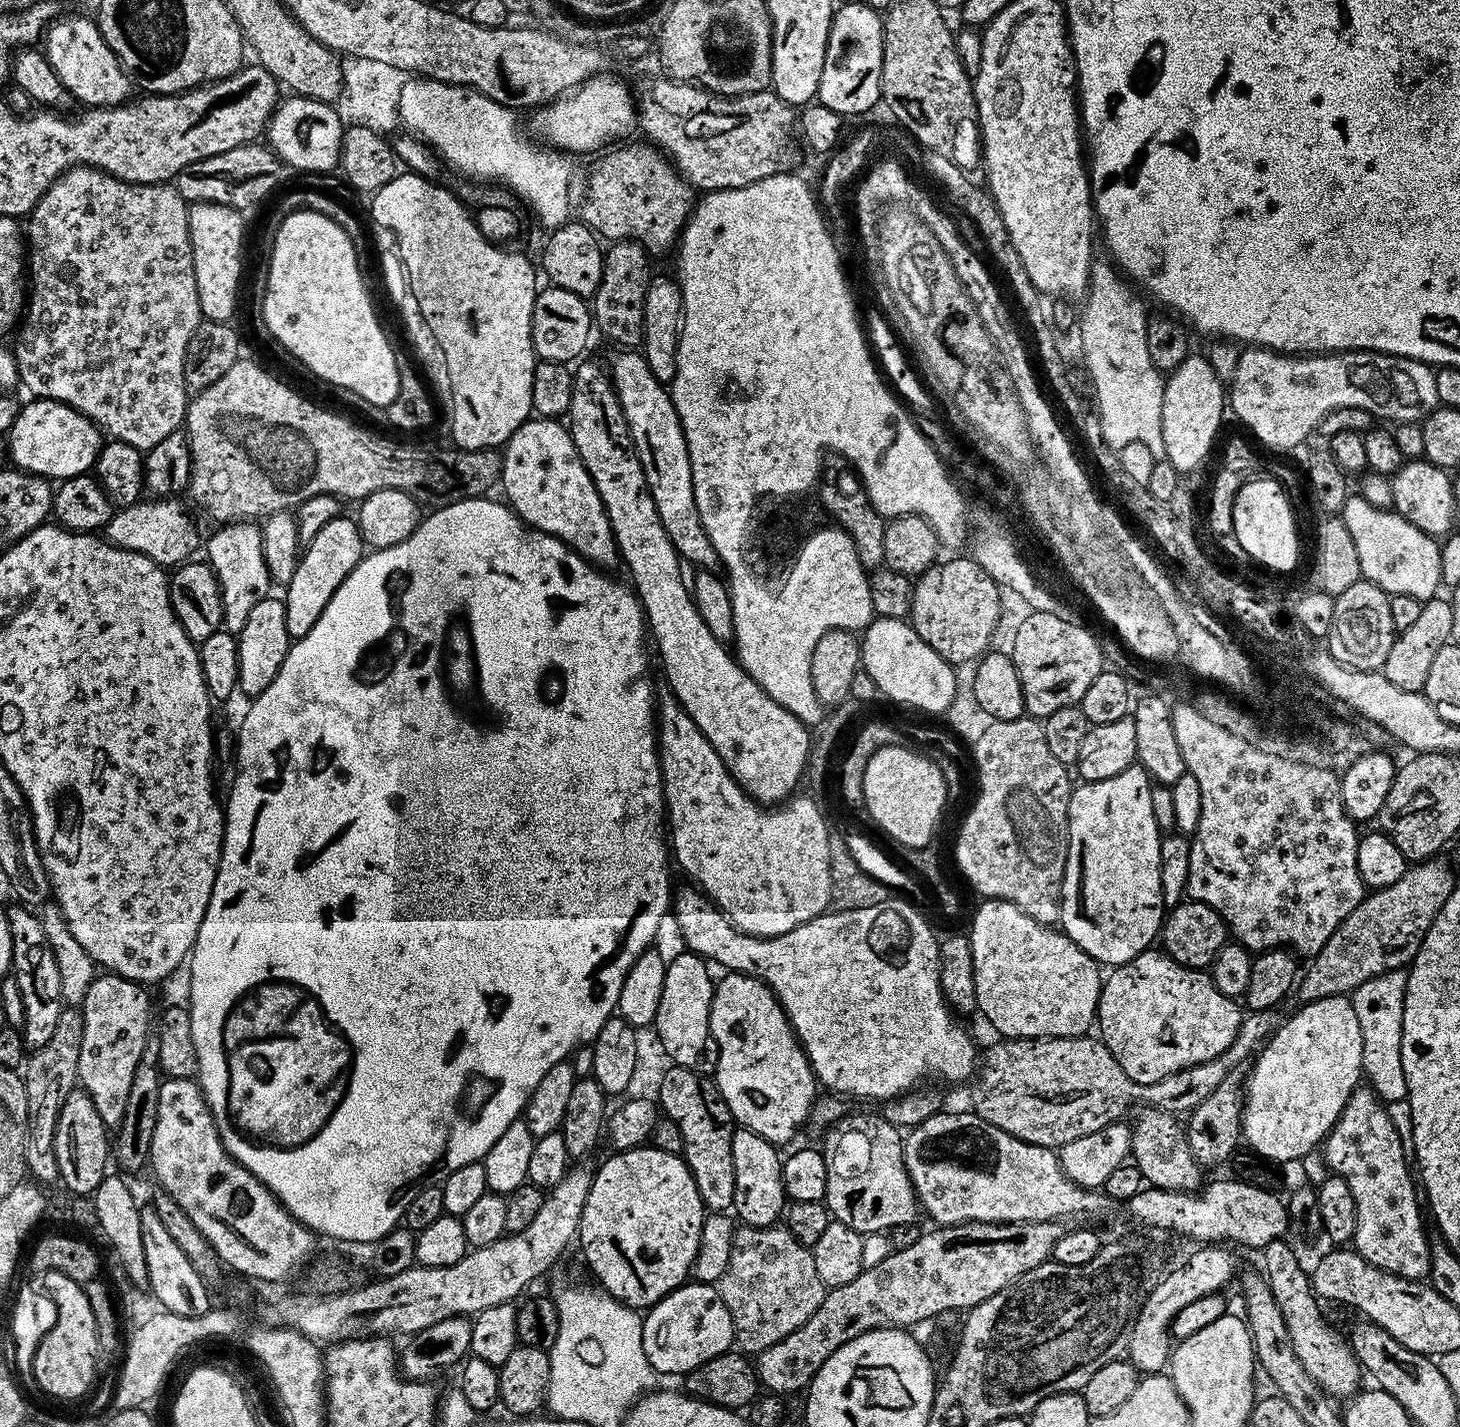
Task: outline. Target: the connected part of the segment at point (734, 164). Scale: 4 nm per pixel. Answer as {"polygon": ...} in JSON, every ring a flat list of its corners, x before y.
{"polygon":[[663,78,664,80,656,80,644,92,644,97,638,100,638,128,642,133,645,132,647,139,653,145,659,147,660,151,672,161,677,172,684,177,695,189,704,188,705,193,721,192,727,188,741,188,742,186,750,186,754,182,758,182,767,176,777,174,788,174,793,171,792,168,796,164,796,136,798,140,798,112,791,104,787,104,782,98,778,98,776,93,769,90,766,92,755,92,754,94,746,94,745,96,717,96,715,92,709,92,707,88,701,88,691,82,682,80,673,80,671,78]]}

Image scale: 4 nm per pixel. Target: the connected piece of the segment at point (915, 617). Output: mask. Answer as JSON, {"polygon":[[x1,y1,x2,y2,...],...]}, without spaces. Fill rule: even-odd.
{"polygon":[[967,555,957,560,944,560,932,565,912,586,912,611,910,623,931,648,953,666,961,666,989,651,996,623,1000,620,1000,595,1002,589,978,562]]}

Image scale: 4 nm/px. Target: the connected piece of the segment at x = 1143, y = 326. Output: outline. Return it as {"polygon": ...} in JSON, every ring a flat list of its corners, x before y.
{"polygon":[[1093,263,1088,278,1088,294,1078,316,1080,344,1084,347,1084,360,1092,380,1100,384,1100,407,1104,425,1104,441,1113,446,1130,442,1144,442,1153,452,1155,461,1165,459,1166,442,1162,442,1162,398,1165,377,1150,362,1150,350,1146,347,1149,317,1135,296,1133,285,1111,263]]}

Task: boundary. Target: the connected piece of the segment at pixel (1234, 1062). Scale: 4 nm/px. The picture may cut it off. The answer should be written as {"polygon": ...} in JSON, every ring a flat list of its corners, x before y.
{"polygon":[[1248,1012,1241,1019,1240,1029,1232,1045,1218,1058,1210,1062,1202,1062,1186,1070,1160,1078,1158,1082,1136,1084,1118,1066,1118,1062,1110,1054,1103,1040,1092,1034,1082,1036,1045,1036,1034,1040,1005,1039,1004,1044,996,1044,988,1053,983,1053,982,1063,975,1077,976,1085,972,1088,971,1111,980,1116,990,1126,998,1126,998,1130,1006,1130,1014,1138,1022,1142,1037,1144,1043,1148,1059,1150,1066,1142,1074,1142,1074,1138,1082,1138,1085,1134,1094,1134,1106,1126,1117,1123,1120,1116,1131,1104,1133,1106,1147,1106,1171,1114,1191,1114,1218,1086,1222,1086,1222,1078,1238,1066,1238,1062,1249,1059,1257,1048,1269,1037,1274,1024,1268,1021,1269,1017,1262,1012]]}

